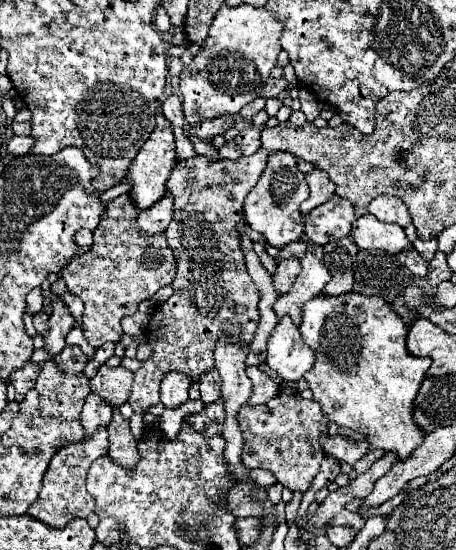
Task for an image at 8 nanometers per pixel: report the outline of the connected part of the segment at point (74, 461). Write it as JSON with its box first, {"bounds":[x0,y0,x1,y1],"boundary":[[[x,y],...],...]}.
{"bounds":[27,428,109,528],"boundary":[[[99,428],[91,440],[61,448],[53,456],[53,460],[51,460],[51,464],[43,476],[43,488],[39,492],[39,500],[35,500],[35,504],[31,504],[31,508],[27,510],[27,516],[35,518],[35,520],[39,520],[51,528],[63,528],[73,518],[87,518],[95,510],[95,500],[85,490],[85,476],[87,476],[89,466],[99,456],[103,456],[107,452],[107,444],[109,444],[107,430]]]}

